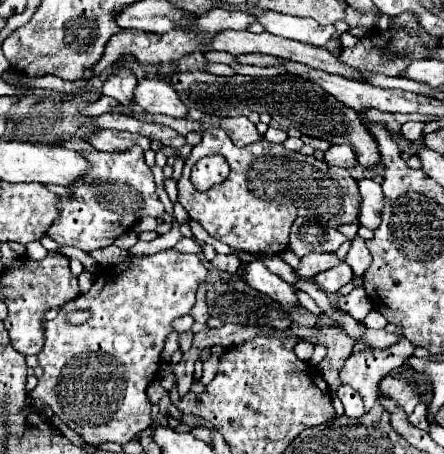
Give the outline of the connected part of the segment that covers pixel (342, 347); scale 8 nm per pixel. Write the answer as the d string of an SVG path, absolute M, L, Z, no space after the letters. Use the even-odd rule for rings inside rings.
M322 325L322 327L312 327L312 333L308 337L298 337L298 341L308 341L308 343L322 343L328 349L326 359L320 363L320 373L324 381L328 383L330 391L334 393L340 385L338 379L338 369L344 365L346 357L352 353L354 339L340 327L340 325Z

